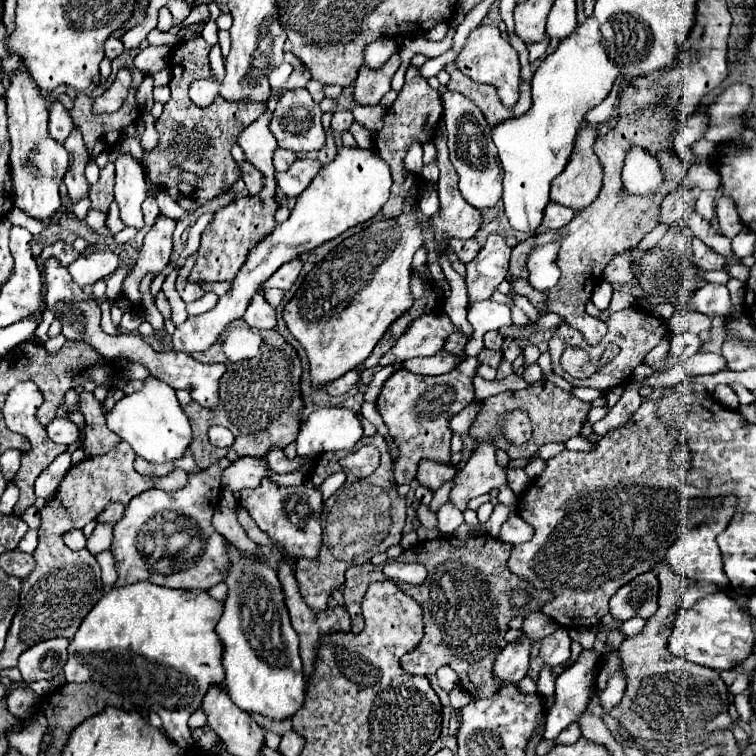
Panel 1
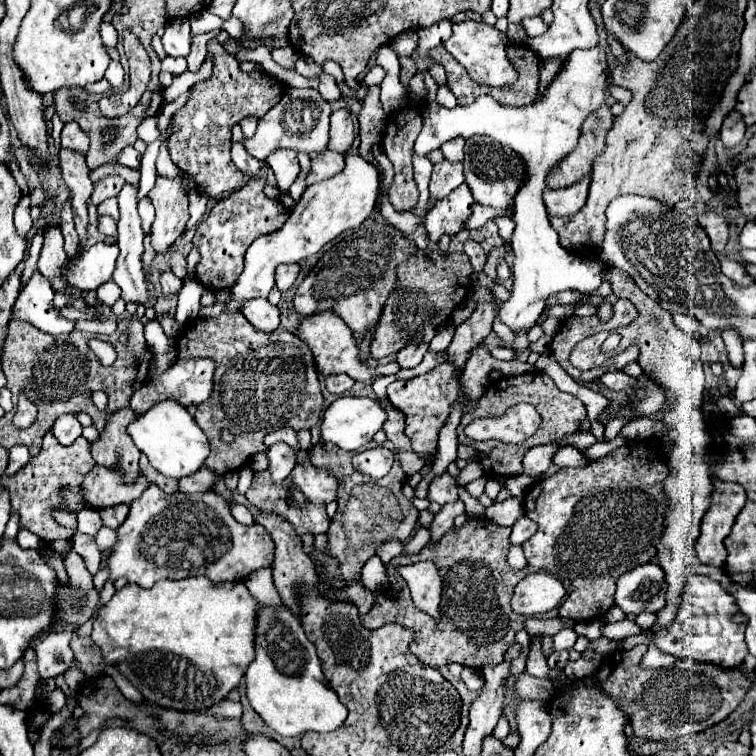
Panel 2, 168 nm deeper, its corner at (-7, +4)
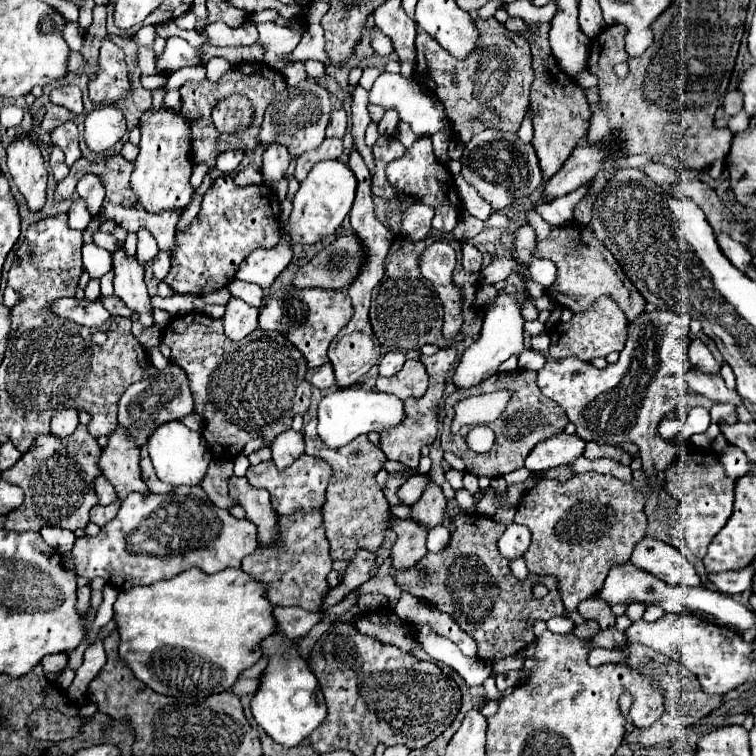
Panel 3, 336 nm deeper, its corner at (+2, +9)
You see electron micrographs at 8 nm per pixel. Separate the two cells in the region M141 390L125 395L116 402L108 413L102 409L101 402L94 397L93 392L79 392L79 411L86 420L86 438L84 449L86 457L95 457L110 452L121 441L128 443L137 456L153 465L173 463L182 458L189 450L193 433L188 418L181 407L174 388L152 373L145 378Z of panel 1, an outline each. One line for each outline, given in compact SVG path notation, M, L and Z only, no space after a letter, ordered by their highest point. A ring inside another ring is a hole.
M152 373L145 378L141 390L125 395L116 402L112 411L106 413L107 426L112 433L118 434L121 441L128 443L137 456L153 465L173 463L182 458L189 450L193 433L188 418L181 407L174 388Z
M79 392L79 411L86 420L86 438L84 449L86 457L95 457L110 452L120 444L120 436L112 433L107 426L106 412L100 405L101 402L94 397L93 392Z

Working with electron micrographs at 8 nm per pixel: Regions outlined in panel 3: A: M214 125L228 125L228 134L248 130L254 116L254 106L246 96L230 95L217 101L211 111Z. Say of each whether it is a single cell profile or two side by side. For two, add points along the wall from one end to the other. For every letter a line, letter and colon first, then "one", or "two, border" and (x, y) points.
A: one

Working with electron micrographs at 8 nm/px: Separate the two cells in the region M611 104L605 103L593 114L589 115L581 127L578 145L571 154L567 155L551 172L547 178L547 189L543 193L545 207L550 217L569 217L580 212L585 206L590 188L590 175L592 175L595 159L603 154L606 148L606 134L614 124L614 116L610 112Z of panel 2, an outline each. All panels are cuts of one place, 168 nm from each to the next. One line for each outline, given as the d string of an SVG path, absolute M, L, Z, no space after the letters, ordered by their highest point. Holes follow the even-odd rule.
M605 103L589 115L581 127L578 145L547 178L547 187L559 190L592 175L595 159L606 148L606 134L614 124L611 104Z
M590 179L576 182L568 188L545 189L543 200L550 217L569 217L580 212L585 206L590 188Z

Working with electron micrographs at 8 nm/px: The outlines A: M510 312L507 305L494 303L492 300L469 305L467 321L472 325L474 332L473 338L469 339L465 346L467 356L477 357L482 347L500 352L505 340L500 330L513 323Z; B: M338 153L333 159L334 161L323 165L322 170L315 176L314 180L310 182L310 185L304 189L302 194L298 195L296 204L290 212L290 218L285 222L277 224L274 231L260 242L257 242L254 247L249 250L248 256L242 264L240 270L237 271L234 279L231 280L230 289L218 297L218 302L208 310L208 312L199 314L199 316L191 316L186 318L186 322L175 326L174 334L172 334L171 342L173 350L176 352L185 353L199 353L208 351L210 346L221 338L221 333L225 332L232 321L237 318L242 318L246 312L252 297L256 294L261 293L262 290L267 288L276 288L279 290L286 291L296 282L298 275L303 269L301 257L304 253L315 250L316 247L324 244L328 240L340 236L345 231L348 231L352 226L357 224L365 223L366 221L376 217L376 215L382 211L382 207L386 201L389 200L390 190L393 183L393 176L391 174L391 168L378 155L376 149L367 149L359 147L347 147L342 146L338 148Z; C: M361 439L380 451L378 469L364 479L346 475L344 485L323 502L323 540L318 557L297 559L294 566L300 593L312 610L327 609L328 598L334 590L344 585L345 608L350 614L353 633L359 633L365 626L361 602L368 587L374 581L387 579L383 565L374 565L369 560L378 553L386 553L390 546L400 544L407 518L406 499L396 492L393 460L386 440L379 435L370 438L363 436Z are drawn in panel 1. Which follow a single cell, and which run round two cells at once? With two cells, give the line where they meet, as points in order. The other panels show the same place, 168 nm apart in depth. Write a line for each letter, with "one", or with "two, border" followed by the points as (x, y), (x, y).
A: two, border (499, 331), (489, 331), (482, 338), (484, 346)
B: two, border (300, 259), (291, 259), (281, 265), (262, 285), (262, 289)
C: two, border (368, 561), (352, 565), (344, 573), (343, 584)

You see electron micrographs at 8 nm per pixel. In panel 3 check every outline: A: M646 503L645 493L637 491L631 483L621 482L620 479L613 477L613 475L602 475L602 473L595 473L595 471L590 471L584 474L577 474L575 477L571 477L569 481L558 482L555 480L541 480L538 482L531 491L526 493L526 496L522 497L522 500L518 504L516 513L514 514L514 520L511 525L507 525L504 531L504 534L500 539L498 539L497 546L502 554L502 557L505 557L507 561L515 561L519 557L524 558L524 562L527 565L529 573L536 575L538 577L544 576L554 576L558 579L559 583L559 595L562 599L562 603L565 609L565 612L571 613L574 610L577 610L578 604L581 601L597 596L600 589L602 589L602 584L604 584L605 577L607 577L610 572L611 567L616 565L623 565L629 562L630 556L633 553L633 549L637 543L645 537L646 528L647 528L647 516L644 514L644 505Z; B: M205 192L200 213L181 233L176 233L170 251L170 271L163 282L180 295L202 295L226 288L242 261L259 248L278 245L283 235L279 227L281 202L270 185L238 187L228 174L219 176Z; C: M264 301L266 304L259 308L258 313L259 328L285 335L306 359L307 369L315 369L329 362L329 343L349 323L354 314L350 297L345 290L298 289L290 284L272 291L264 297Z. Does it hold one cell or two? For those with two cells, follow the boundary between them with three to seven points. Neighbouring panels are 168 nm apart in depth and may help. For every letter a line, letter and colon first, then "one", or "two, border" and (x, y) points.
A: two, border (513, 523), (522, 524), (530, 534), (530, 543), (523, 556)
B: one
C: one

